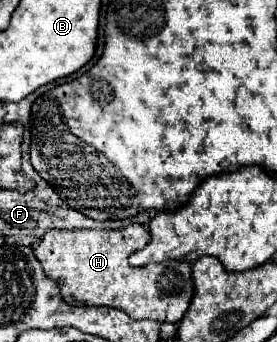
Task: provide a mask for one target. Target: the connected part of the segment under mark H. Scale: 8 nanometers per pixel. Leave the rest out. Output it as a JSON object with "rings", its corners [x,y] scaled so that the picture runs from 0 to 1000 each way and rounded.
{"rings":[[[469,655],[448,673],[181,673],[116,731],[159,801],[209,830],[231,883],[274,895],[390,895],[455,912],[477,936],[635,947],[693,877],[693,784],[650,760],[477,784],[462,749],[534,708],[534,673],[513,655]]]}

